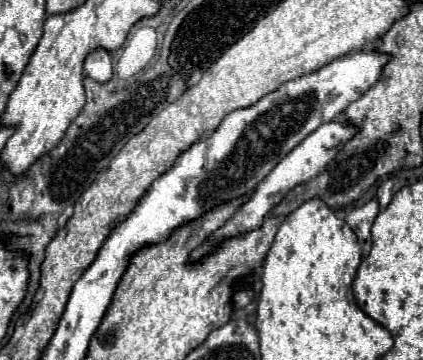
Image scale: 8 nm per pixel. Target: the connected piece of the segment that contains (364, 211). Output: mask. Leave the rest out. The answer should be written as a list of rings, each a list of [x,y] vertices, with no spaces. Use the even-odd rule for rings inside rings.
[[[369,200],[367,204],[349,210],[345,216],[345,222],[351,226],[351,230],[359,238],[363,256],[367,256],[371,250],[371,226],[373,226],[373,220],[377,218],[377,214],[379,214],[379,204],[375,200]]]

